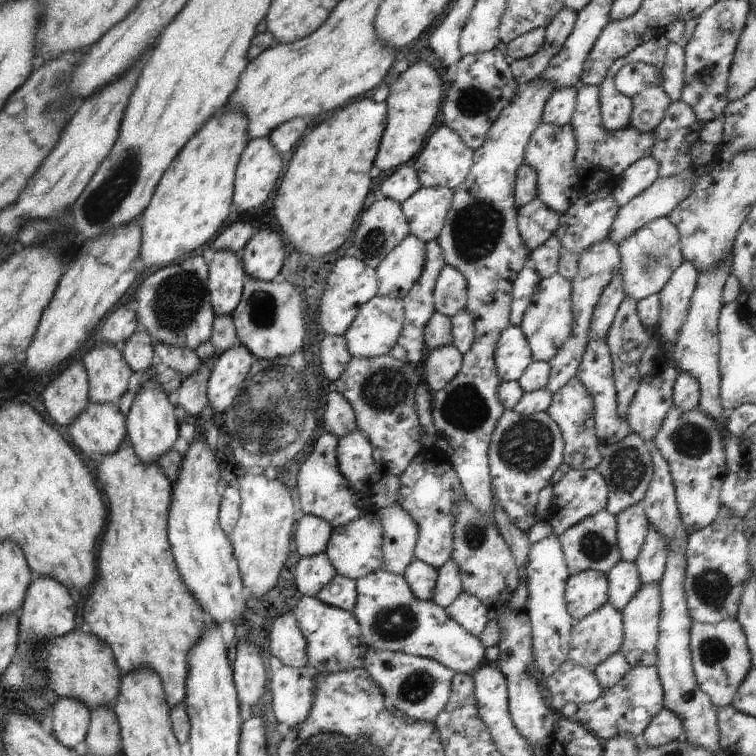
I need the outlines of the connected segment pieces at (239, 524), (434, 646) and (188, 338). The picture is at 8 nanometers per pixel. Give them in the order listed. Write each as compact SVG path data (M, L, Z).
M247 472L246 476L231 479L240 491L240 516L231 532L231 543L243 585L252 596L264 596L276 584L282 567L293 549L295 523L299 519L294 500L286 484L277 479L270 479L261 472Z
M380 570L355 581L357 598L351 613L368 648L436 659L455 673L472 673L488 662L486 647L478 637L466 632L434 601L424 602L416 598L403 575Z
M190 256L182 262L166 265L153 273L142 282L136 292L134 303L132 304L136 312L137 324L150 334L151 340L156 343L166 344L166 346L176 346L176 348L190 348L195 350L210 340L212 336L212 326L215 318L212 310L211 296L208 288L208 265L202 256Z

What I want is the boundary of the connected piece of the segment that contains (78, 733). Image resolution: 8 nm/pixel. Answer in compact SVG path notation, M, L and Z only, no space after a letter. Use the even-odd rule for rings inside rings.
M58 698L52 706L52 734L66 748L76 748L85 740L89 727L89 710L78 700Z

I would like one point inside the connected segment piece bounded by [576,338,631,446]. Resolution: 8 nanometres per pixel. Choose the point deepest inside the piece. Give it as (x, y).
(595, 372)

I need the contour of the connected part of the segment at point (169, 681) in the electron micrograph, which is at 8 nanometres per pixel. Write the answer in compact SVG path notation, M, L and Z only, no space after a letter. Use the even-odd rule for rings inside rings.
M128 436L124 438L122 446L120 446L114 454L104 454L104 456L100 458L100 466L98 466L98 482L100 482L102 492L106 494L108 502L110 502L110 498L112 498L112 506L110 506L110 522L108 522L108 528L106 528L106 532L104 532L104 536L102 536L100 550L98 550L98 580L96 580L96 584L94 584L94 588L92 588L92 592L90 592L88 600L86 600L86 604L92 602L92 600L94 600L94 602L92 602L92 608L90 608L90 604L84 608L82 617L86 624L88 624L90 633L98 636L100 640L104 640L104 642L112 648L112 652L114 652L114 660L116 661L118 668L121 670L122 675L130 674L130 672L134 672L134 670L138 670L138 668L152 668L152 672L156 672L162 681L169 706L178 706L178 704L182 704L186 698L188 652L190 652L192 646L202 638L202 630L204 630L204 626L209 624L209 621L207 621L206 612L200 608L200 604L196 602L196 598L190 594L190 590L188 590L186 584L182 582L180 572L176 570L176 564L174 564L172 552L168 552L170 544L168 544L168 532L166 532L166 530L168 528L168 510L170 510L170 502L172 502L171 482L166 476L164 476L158 463L144 464L144 462L140 462L140 458L136 456L136 452L134 452L132 442L130 442Z

